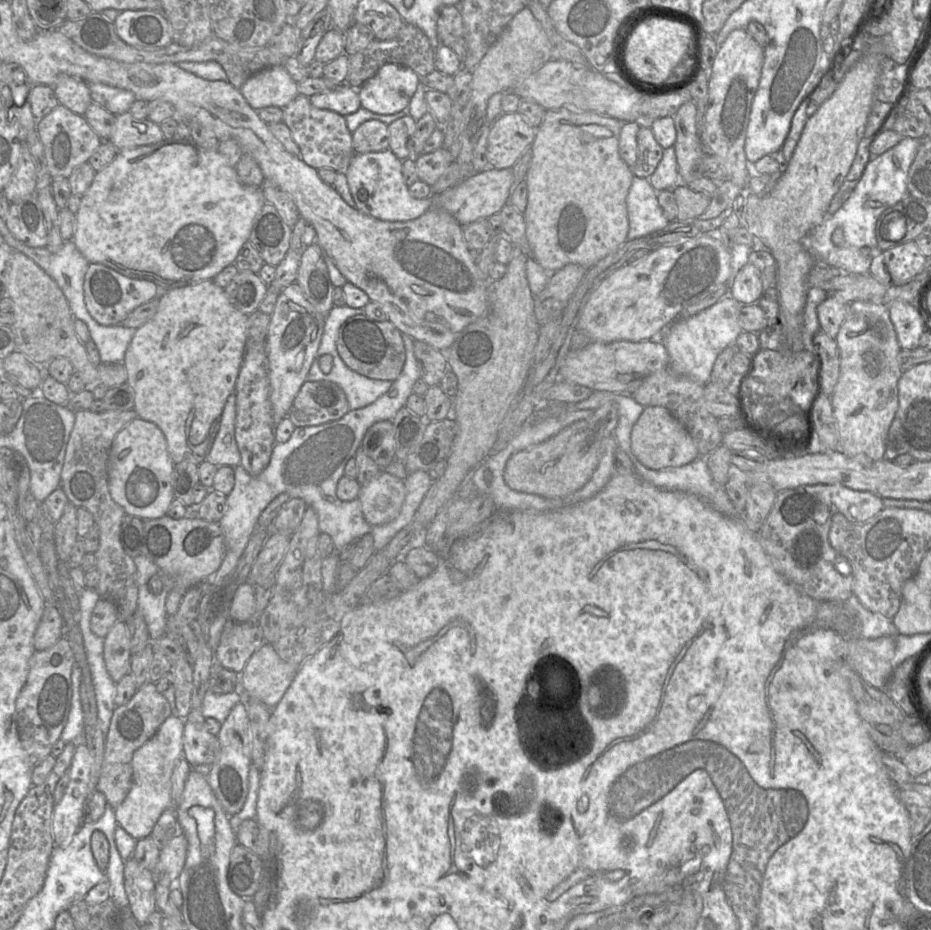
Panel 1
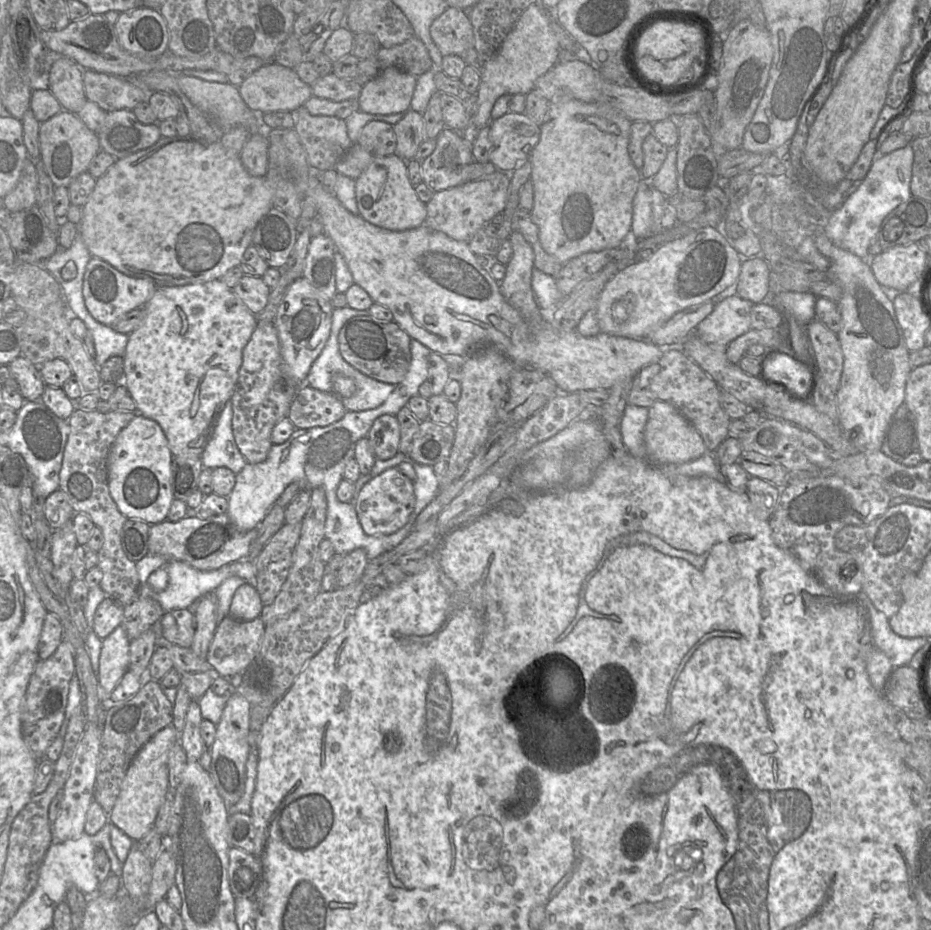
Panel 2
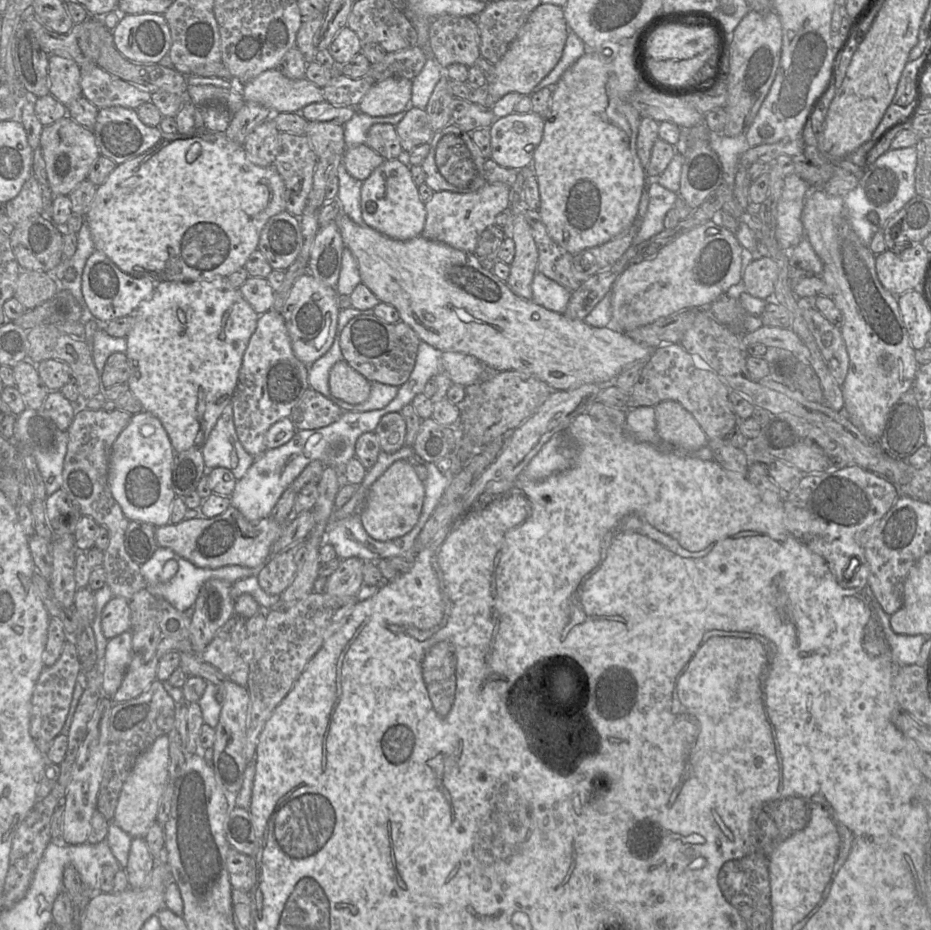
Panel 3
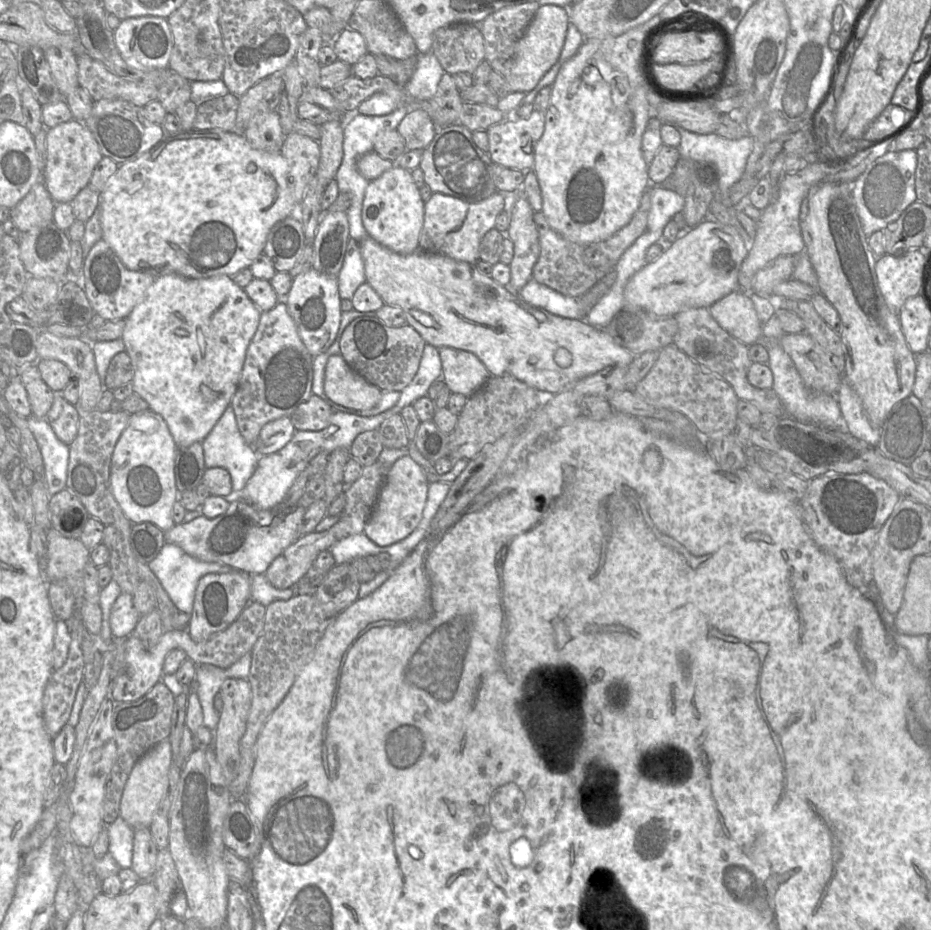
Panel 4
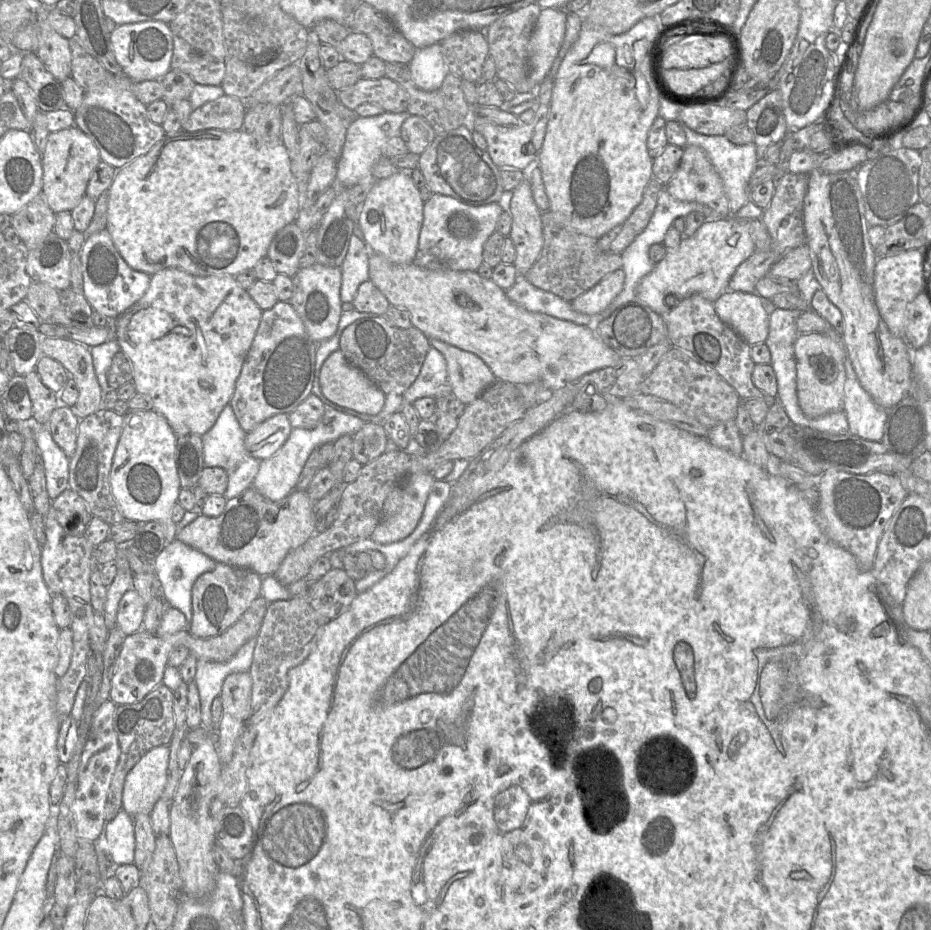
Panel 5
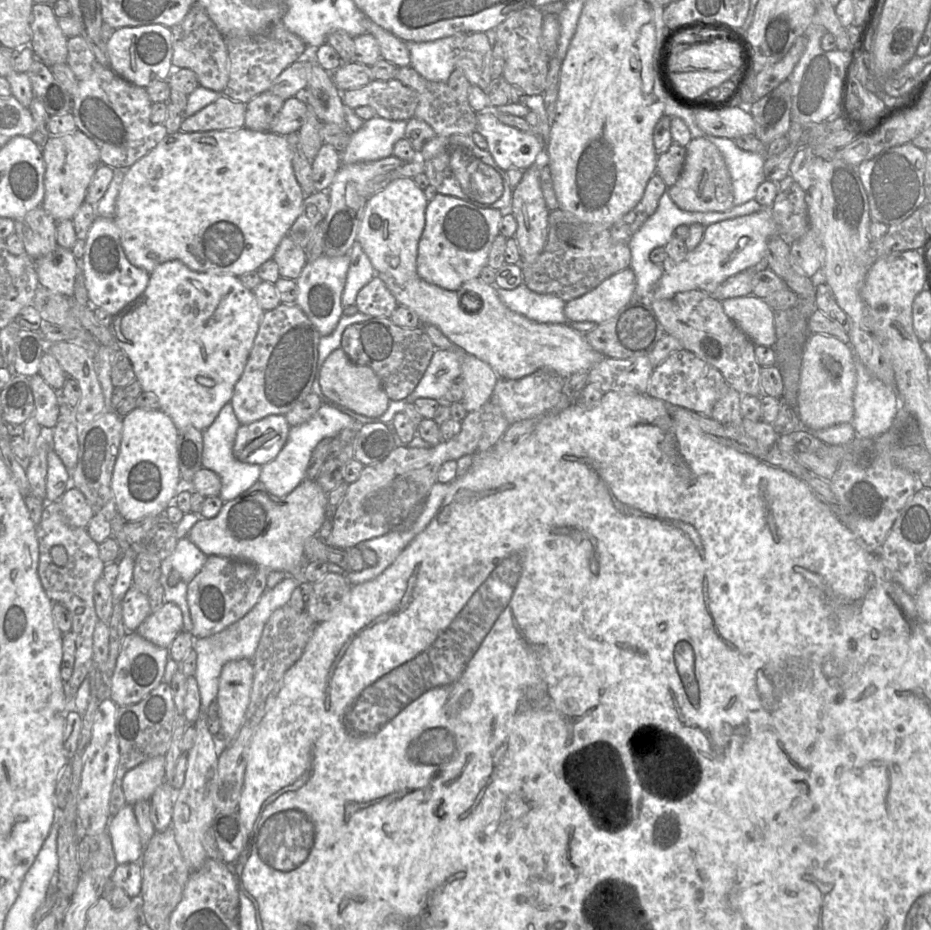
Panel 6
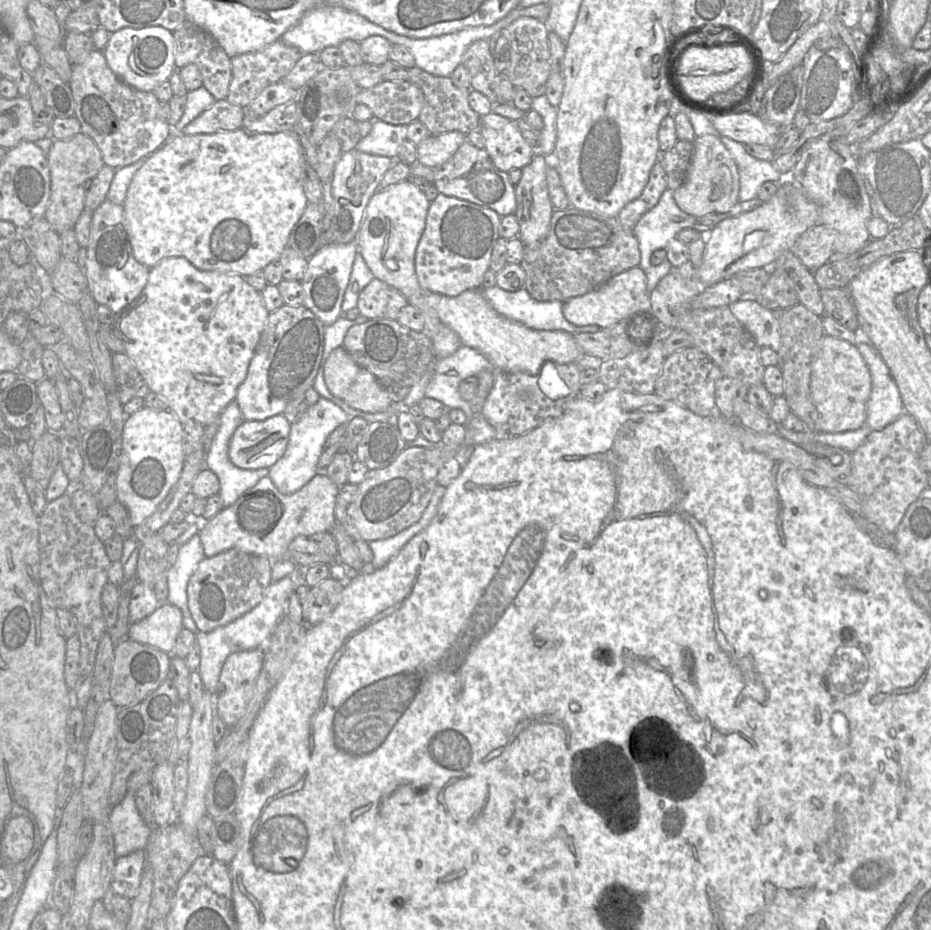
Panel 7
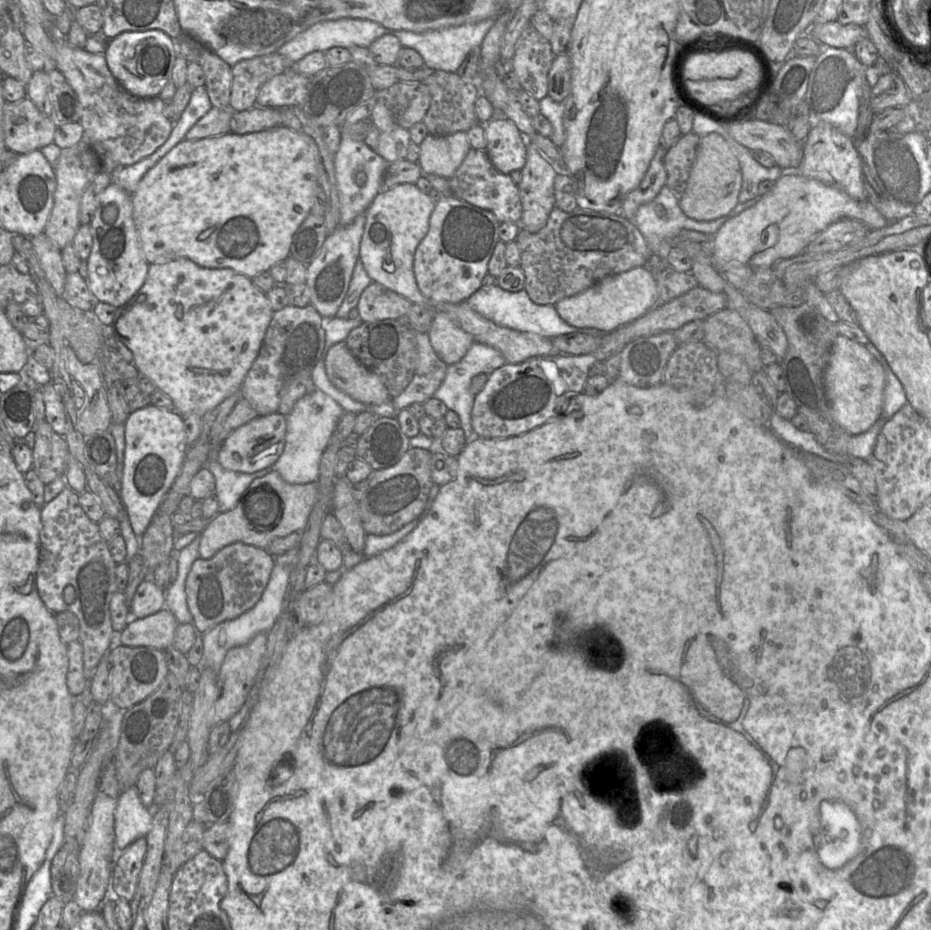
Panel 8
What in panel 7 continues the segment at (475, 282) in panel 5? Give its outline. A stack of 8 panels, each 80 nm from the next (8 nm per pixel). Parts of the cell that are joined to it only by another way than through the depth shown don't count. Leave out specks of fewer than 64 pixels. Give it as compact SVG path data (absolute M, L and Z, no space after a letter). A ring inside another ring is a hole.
M481 288L469 289L451 297L424 291L426 302L437 312L442 324L452 329L463 346L481 352L493 365L494 370L536 374L547 361L558 364L577 362L582 368L589 363L571 333L556 330L534 330L524 324L510 320L489 304Z

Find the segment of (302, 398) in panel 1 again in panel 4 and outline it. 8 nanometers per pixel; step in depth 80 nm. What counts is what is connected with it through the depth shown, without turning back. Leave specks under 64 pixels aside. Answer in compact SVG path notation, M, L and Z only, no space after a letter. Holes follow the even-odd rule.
M312 393L289 417L296 430L320 431L330 426L329 417L333 411L336 410Z

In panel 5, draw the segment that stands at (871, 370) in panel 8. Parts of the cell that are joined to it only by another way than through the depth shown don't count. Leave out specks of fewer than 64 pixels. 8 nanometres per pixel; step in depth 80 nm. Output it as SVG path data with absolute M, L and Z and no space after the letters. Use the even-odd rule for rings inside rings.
M821 333L800 334L794 343L797 396L803 413L812 419L843 410L846 380L844 345Z

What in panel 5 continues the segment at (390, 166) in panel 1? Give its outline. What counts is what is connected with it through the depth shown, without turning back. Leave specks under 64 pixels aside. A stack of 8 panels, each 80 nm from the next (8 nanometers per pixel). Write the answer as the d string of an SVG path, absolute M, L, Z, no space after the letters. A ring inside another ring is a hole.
M396 173L377 180L366 196L359 214L359 226L370 251L381 254L393 264L413 263L423 224L424 203L410 174Z

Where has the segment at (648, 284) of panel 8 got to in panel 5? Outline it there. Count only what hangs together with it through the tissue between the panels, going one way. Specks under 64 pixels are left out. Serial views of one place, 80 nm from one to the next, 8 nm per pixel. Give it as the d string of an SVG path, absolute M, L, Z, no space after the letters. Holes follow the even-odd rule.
M618 269L579 297L570 301L574 310L594 317L600 315L623 290L625 273Z

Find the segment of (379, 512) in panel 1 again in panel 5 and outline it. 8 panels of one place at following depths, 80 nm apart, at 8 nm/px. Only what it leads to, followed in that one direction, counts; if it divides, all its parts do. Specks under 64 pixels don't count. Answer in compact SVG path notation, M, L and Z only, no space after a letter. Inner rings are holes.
M413 473L396 485L384 502L382 520L369 538L389 544L410 535L422 517L434 479L430 473Z

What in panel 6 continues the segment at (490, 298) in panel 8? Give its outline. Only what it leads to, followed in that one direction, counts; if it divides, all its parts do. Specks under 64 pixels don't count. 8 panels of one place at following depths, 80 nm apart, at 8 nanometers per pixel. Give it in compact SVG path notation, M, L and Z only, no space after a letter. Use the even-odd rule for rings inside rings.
M524 282L517 288L497 288L501 301L513 312L526 318L545 324L562 324L586 334L598 325L594 322L575 322L564 314L566 302L550 294L538 294L531 291Z

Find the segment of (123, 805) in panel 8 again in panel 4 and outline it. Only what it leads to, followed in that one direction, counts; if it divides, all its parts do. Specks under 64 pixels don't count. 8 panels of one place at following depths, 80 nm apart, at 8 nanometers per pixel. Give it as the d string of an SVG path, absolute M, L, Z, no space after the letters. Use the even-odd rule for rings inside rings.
M121 816L106 826L109 838L108 853L121 868L131 868L135 829L128 825Z

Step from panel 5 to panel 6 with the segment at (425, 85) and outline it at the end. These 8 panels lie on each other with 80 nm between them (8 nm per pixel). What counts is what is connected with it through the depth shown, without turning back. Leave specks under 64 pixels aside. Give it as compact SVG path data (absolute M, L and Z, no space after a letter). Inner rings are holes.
M457 35L428 42L407 41L410 52L410 66L430 81L447 82L455 69L454 46Z

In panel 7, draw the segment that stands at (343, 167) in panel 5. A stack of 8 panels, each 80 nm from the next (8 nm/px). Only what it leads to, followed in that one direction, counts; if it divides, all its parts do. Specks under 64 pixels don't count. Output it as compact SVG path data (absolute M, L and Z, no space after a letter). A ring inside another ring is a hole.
M374 119L369 134L362 137L355 149L373 155L397 159L401 143L407 139L408 125L393 125Z

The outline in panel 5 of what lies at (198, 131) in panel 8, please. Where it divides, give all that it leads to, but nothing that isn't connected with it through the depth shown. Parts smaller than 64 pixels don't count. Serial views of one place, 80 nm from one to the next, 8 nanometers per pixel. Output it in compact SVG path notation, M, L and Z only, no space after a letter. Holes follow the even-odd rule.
M223 94L193 110L188 120L182 124L187 132L205 129L240 130L243 129L247 106L244 101Z

